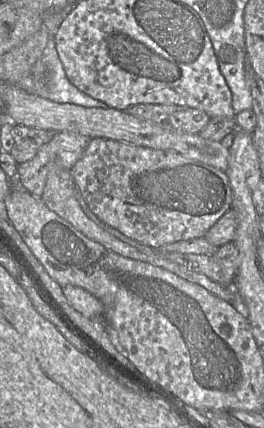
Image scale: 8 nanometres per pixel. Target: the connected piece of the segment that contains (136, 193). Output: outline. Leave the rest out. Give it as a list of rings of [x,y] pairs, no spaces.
[[[92,138],[71,169],[75,185],[89,209],[104,223],[144,245],[161,249],[166,244],[204,237],[232,206],[226,171],[184,157],[175,150],[160,150],[107,138]]]

